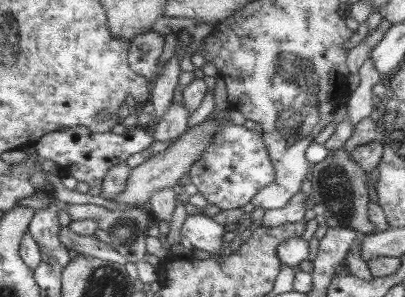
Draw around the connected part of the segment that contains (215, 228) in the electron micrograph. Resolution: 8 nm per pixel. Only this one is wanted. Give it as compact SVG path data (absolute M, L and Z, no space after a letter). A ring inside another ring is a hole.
M199 212L187 215L180 233L183 241L190 247L207 251L210 255L219 255L222 251L222 234L227 227L214 223L209 217L204 217Z

